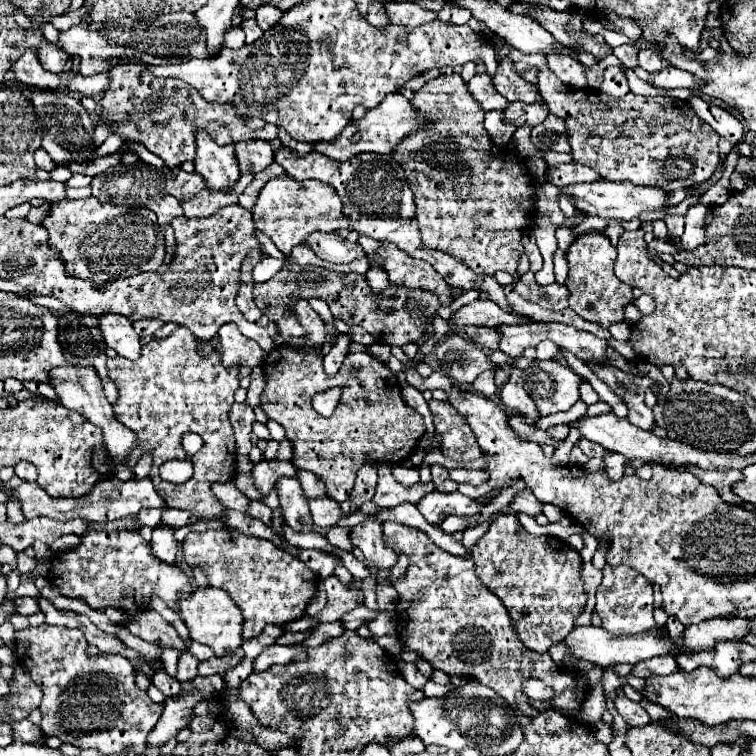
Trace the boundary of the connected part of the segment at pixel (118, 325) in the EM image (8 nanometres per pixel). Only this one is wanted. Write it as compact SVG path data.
M104 313L98 321L104 341L110 349L114 349L120 357L138 359L140 357L140 335L134 331L128 317L116 313Z

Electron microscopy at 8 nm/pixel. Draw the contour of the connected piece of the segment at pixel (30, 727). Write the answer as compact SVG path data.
M22 719L22 721L14 721L12 725L12 737L14 739L22 739L26 743L36 743L36 739L42 739L42 731L38 725L30 723L28 719Z

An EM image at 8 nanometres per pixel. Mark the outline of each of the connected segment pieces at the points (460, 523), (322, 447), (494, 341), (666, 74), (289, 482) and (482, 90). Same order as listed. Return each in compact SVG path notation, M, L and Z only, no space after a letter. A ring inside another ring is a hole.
M451 515L447 517L439 526L445 533L452 534L457 531L463 532L470 525L461 516Z
M298 301L296 317L308 331L308 339L314 341L314 346L309 349L278 347L274 353L268 353L264 361L266 403L262 409L268 419L278 421L286 429L286 437L294 445L292 463L298 469L318 475L326 485L326 495L342 503L350 497L356 473L364 463L400 463L408 459L418 447L418 439L424 435L426 427L422 415L402 401L394 373L378 359L366 353L352 353L346 361L350 369L358 371L356 379L338 379L338 375L328 377L320 363L326 336L322 319L308 301ZM332 387L342 387L342 397L334 415L322 417L312 409L310 401L312 395Z
M470 327L464 331L470 341L480 345L484 351L498 349L498 329L492 327Z
M672 65L664 67L664 69L658 71L658 73L648 73L648 71L644 71L642 67L636 67L634 73L636 73L642 81L646 81L646 83L650 83L650 85L654 85L654 87L662 87L662 89L678 89L678 87L694 89L694 85L698 85L698 77L694 77L692 73L686 73L686 71L682 71L682 69L676 69L676 67L672 67Z
M280 477L276 481L276 493L280 497L280 507L286 525L296 531L310 531L314 527L312 515L308 511L308 499L296 477Z
M480 73L480 75L474 75L468 83L468 93L474 97L474 101L484 109L484 111L502 111L506 109L506 99L500 97L500 93L494 89L492 81L490 81L490 75L486 73Z

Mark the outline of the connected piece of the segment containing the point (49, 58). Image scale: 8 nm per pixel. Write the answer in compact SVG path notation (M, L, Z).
M46 41L42 43L42 49L36 51L36 57L48 71L54 71L54 73L60 73L66 65L66 59L68 59L68 55L62 53L62 49L58 49L56 45L46 43Z

